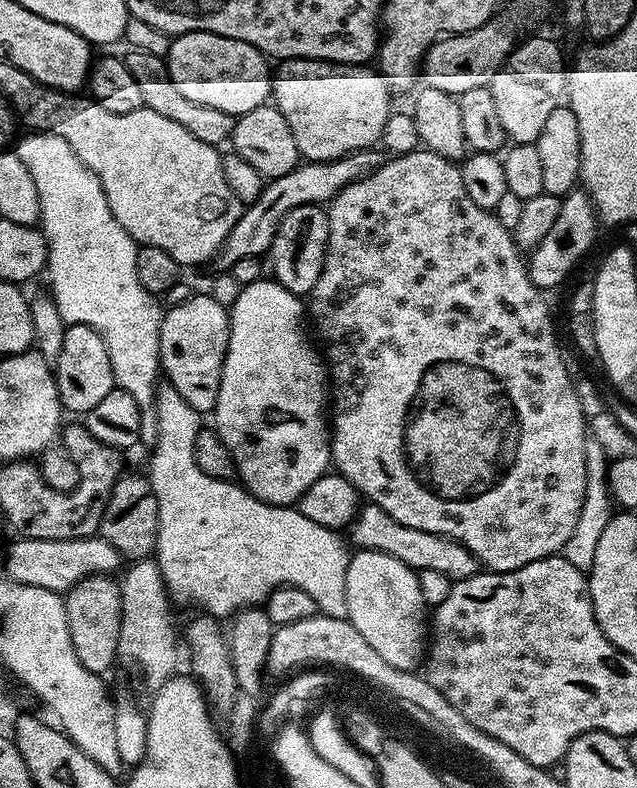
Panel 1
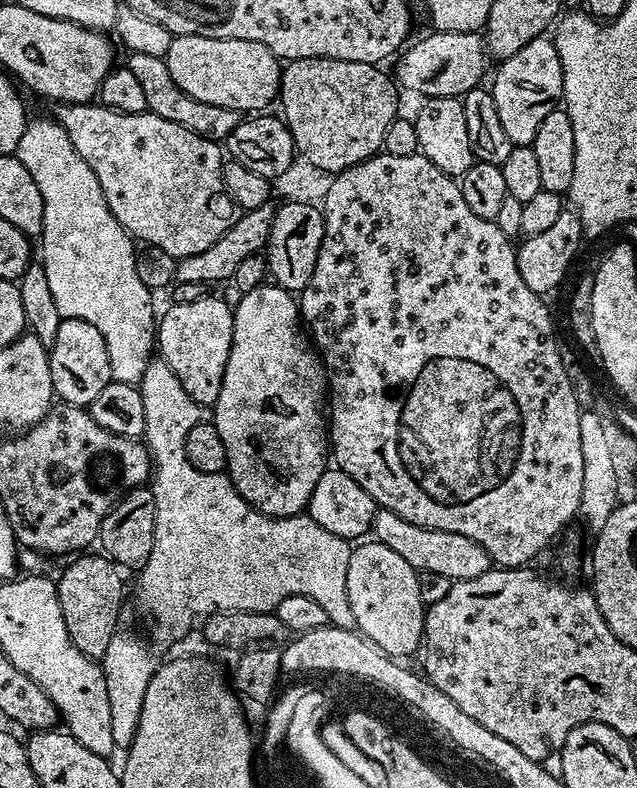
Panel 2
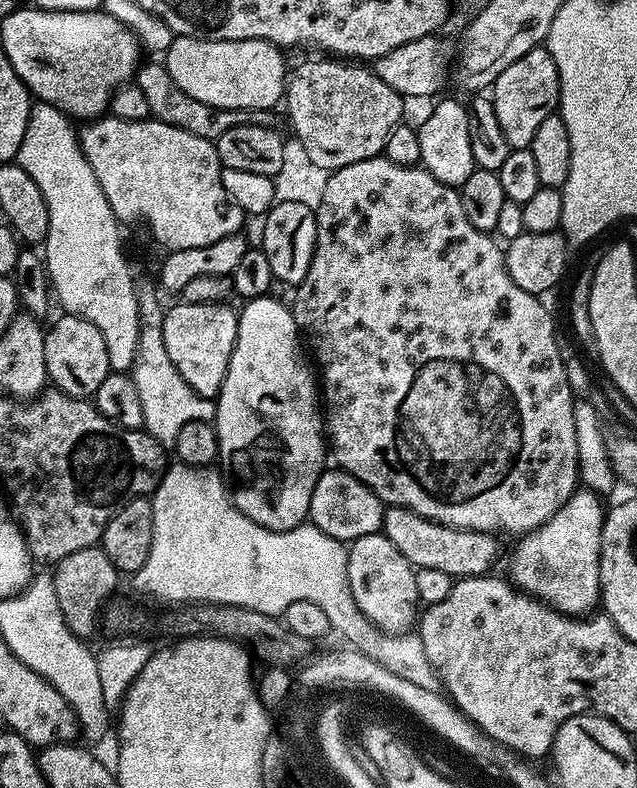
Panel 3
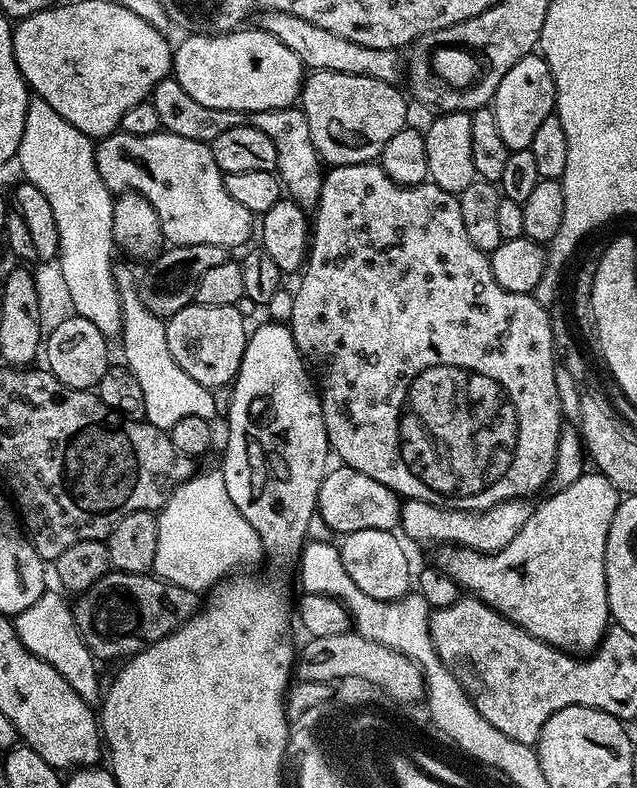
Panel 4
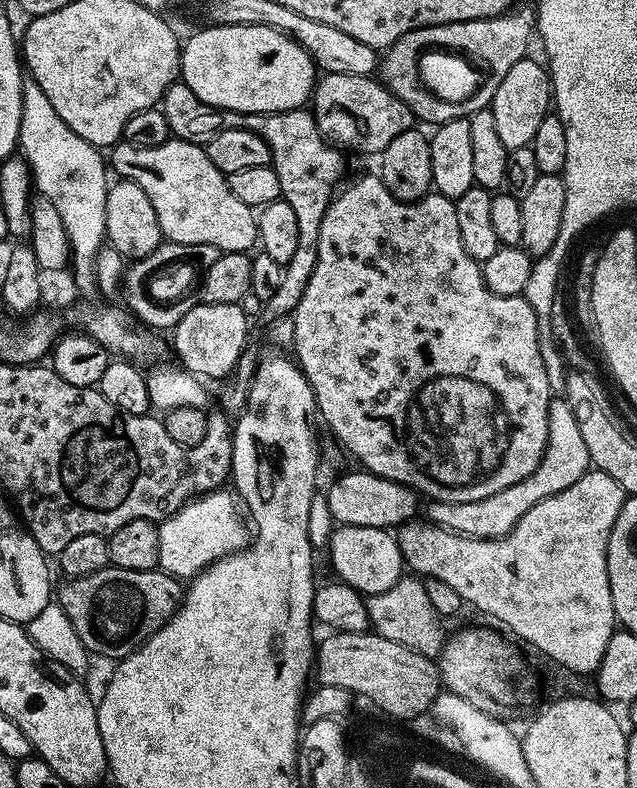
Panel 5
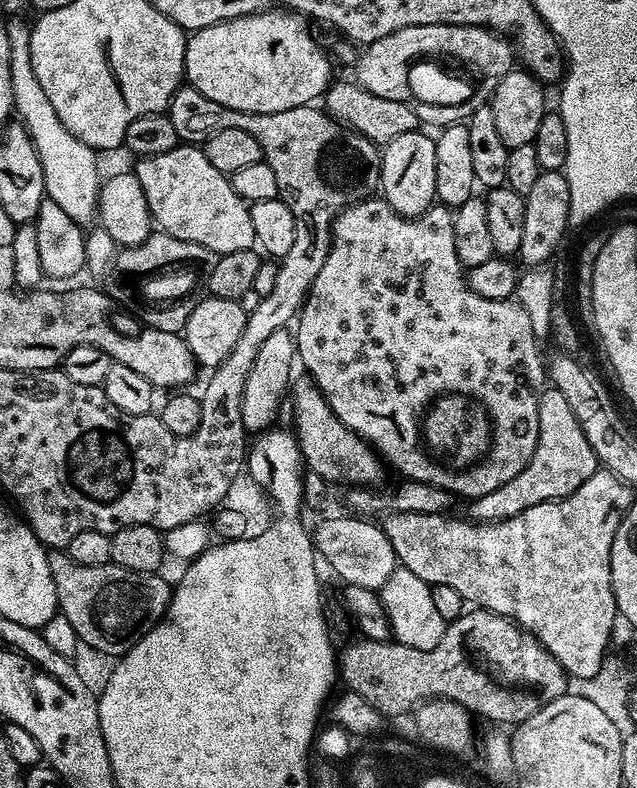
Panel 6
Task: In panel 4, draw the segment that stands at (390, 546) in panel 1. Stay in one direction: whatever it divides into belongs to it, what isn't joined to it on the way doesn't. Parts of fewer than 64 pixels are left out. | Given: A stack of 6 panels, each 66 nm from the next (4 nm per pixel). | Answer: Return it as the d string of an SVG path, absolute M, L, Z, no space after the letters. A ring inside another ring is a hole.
M527 499L507 500L487 508L485 512L463 512L439 508L430 502L404 500L400 505L399 531L404 531L416 544L455 546L475 552L497 552L514 542L518 530L526 526L530 504Z

